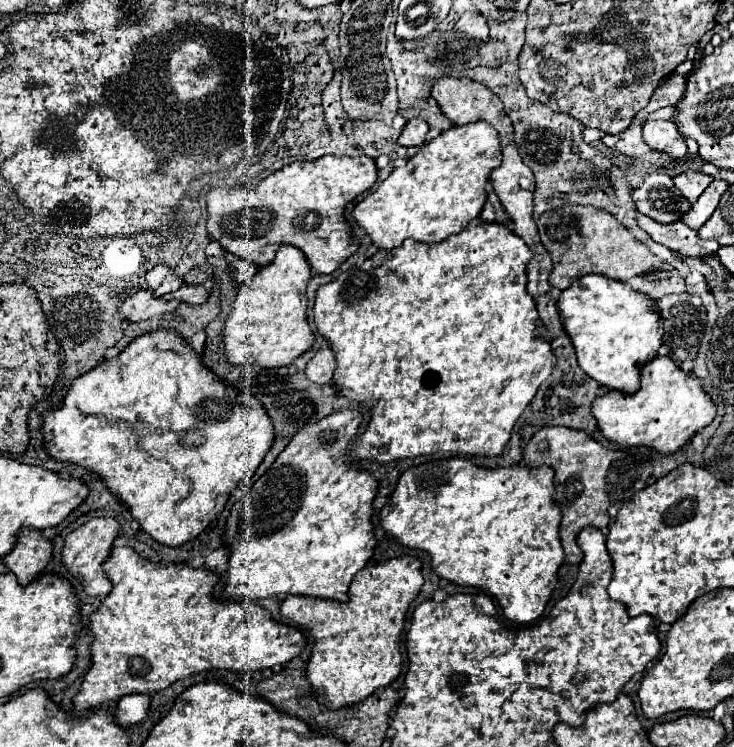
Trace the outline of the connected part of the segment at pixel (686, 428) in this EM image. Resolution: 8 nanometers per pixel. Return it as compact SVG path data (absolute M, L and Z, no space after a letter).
M663 355L641 369L641 387L635 393L609 391L593 401L593 417L607 441L623 447L649 447L659 453L675 453L715 417L715 405L701 389L697 377L683 373L677 363Z

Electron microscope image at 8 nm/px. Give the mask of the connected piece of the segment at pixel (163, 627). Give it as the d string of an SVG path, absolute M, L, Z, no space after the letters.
M119 547L119 549L113 549L113 553L109 555L109 559L103 563L103 571L109 577L109 581L113 583L113 591L103 599L101 607L89 617L89 629L93 631L93 641L91 641L91 647L89 647L91 649L91 669L87 671L87 675L85 675L85 679L81 683L79 693L73 697L73 707L77 711L85 711L89 707L121 699L123 695L129 695L129 693L151 695L151 693L157 693L161 689L167 689L169 685L173 685L175 681L179 681L179 679L183 679L187 675L195 675L195 673L201 673L201 671L211 671L211 669L229 669L229 671L267 669L267 667L291 661L305 647L305 637L303 637L303 633L299 629L289 627L289 625L281 625L281 623L273 621L271 615L269 615L269 611L263 609L259 603L255 603L255 601L215 601L211 597L211 591L213 591L213 585L217 583L219 577L215 573L207 571L205 567L199 567L199 569L193 569L193 567L187 567L187 565L161 567L161 565L153 565L153 563L141 559L131 547Z

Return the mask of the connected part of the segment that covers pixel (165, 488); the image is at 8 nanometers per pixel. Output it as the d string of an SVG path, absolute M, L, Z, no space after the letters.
M165 329L133 339L129 343L129 347L125 351L121 351L117 357L105 359L91 373L85 373L85 375L77 377L73 381L73 385L69 387L63 403L57 409L51 409L51 411L47 411L43 415L41 433L43 433L43 439L45 439L47 451L55 461L75 463L75 465L79 465L83 469L89 469L89 471L97 473L103 479L103 483L107 485L107 489L129 509L133 519L139 521L141 529L153 541L157 541L157 543L161 543L165 547L179 547L185 541L195 539L223 511L231 489L235 489L237 483L243 477L252 477L254 475L255 469L261 465L265 453L269 451L269 447L273 443L273 427L269 423L269 417L267 417L265 409L259 405L259 401L255 397L251 397L251 403L245 403L245 401L241 401L237 391L227 385L227 403L225 403L225 385L223 385L223 381L217 381L217 377L203 367L201 355L195 355L193 349L181 339L179 333L165 331Z

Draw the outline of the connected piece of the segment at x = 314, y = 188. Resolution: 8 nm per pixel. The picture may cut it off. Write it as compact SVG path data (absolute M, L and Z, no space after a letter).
M367 155L293 161L259 181L255 187L211 189L207 193L207 233L225 251L247 259L257 267L269 265L281 245L293 245L303 251L317 275L329 275L357 251L357 245L351 245L343 207L371 189L375 181L377 167Z

